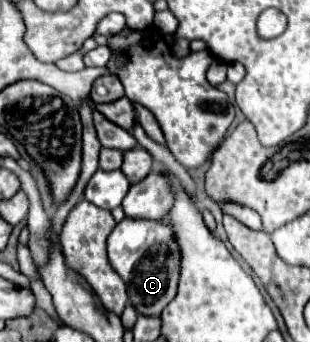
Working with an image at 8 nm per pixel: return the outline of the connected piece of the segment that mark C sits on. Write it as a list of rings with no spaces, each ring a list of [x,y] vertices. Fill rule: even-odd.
[[[124,217],[108,237],[108,259],[112,267],[122,275],[128,289],[128,301],[136,307],[140,315],[158,317],[162,309],[176,297],[178,279],[180,279],[180,247],[176,245],[176,237],[172,237],[172,227],[164,225],[164,219],[130,219]]]

